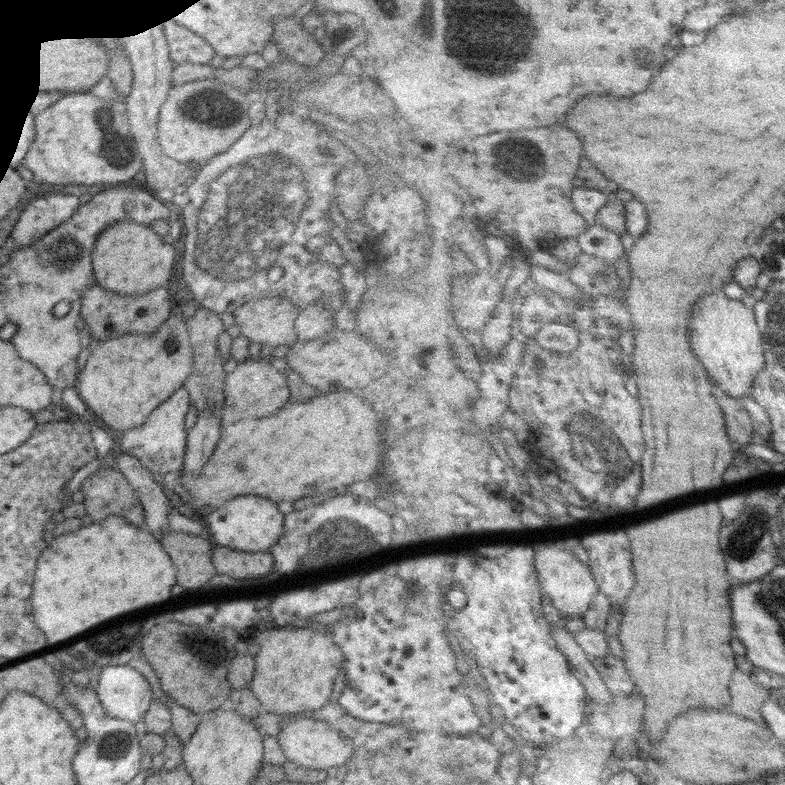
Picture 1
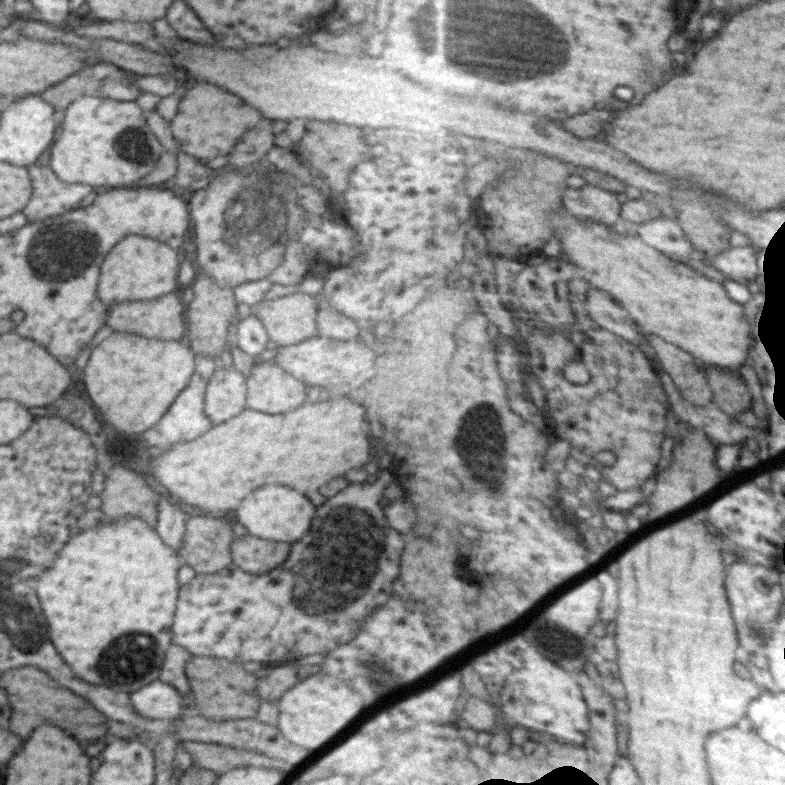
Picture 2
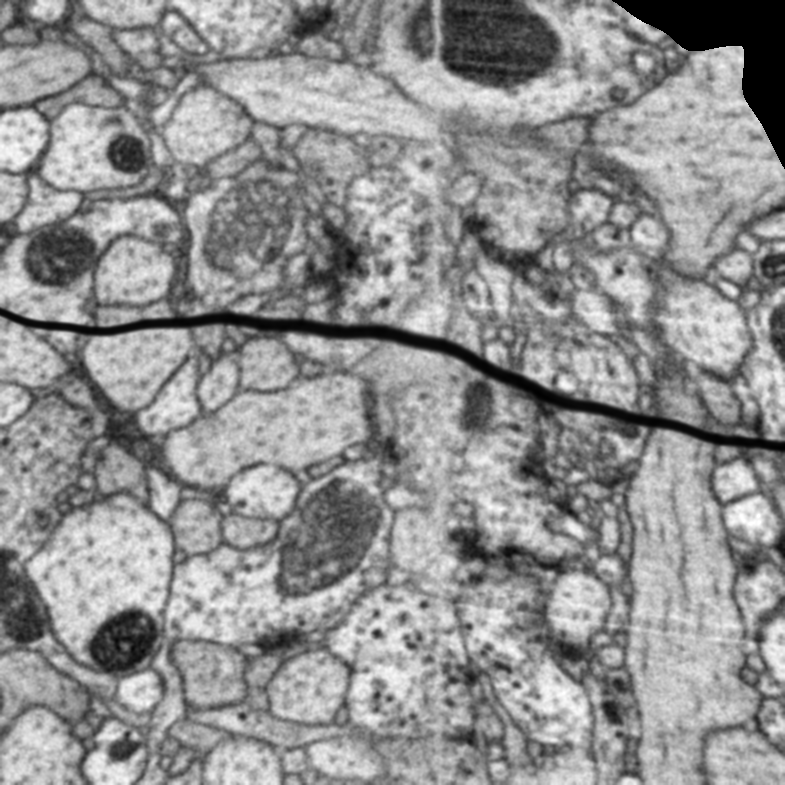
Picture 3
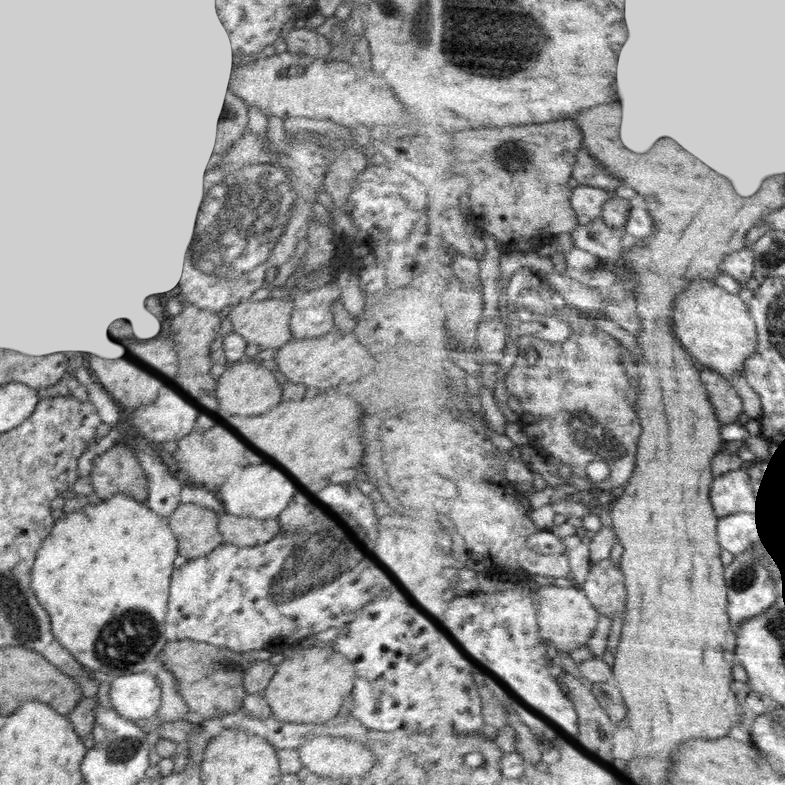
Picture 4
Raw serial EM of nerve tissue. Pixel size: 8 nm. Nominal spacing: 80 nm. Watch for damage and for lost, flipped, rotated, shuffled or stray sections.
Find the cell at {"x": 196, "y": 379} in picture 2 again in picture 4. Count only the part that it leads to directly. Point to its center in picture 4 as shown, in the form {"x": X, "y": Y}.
{"x": 174, "y": 413}

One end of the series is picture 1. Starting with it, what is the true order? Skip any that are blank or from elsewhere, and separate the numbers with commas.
1, 4, 3, 2

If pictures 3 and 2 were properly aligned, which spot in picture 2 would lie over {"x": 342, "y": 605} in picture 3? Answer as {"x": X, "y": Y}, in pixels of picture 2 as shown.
{"x": 350, "y": 628}

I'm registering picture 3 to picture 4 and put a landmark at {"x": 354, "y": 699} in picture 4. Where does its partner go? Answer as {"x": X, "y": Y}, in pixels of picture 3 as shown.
{"x": 349, "y": 699}

